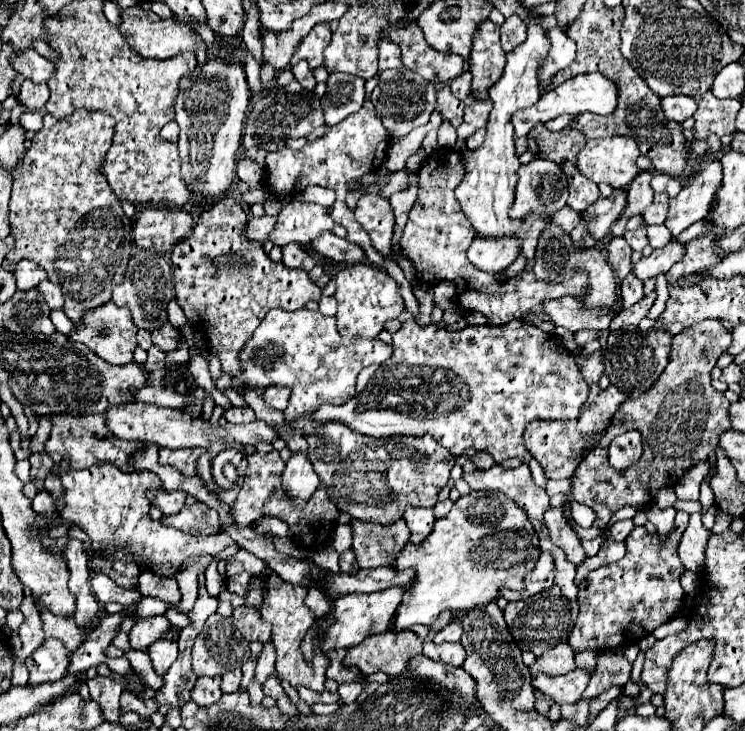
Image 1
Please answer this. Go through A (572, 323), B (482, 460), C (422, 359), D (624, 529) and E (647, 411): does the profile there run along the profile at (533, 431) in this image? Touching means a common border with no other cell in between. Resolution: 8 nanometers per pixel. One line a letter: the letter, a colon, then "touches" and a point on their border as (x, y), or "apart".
A: apart
B: apart
C: touches (542, 419)
D: apart
E: touches (579, 463)

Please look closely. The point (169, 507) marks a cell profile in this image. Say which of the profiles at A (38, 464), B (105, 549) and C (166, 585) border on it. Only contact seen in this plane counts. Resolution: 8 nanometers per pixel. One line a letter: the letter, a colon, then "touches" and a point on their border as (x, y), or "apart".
A: apart
B: touches (153, 491)
C: apart

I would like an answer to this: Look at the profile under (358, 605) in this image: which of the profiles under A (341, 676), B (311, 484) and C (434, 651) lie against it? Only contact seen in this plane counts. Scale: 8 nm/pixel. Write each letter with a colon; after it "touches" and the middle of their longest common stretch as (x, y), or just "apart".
A: touches (336, 649)
B: apart
C: apart

